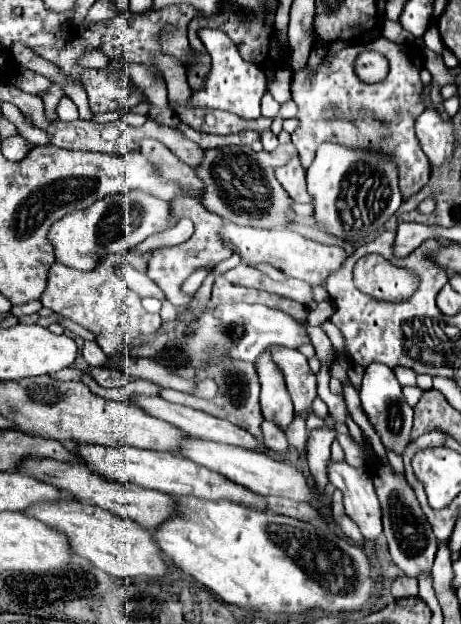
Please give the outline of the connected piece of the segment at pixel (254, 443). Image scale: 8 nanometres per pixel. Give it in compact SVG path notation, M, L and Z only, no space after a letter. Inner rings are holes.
M140 396L140 398L134 398L136 404L148 412L150 416L156 416L160 420L166 420L178 428L182 428L184 432L188 432L190 436L194 438L202 438L202 440L214 440L214 442L222 442L222 444L234 444L234 446L242 446L242 448L250 448L252 452L262 452L262 454L270 454L270 450L264 446L264 444L258 444L258 440L254 436L250 436L250 432L230 424L228 420L222 420L222 418L216 418L216 416L210 416L206 412L198 412L194 408L186 408L186 406L178 406L178 404L172 404L172 402L166 402L164 398L146 398L146 396Z

